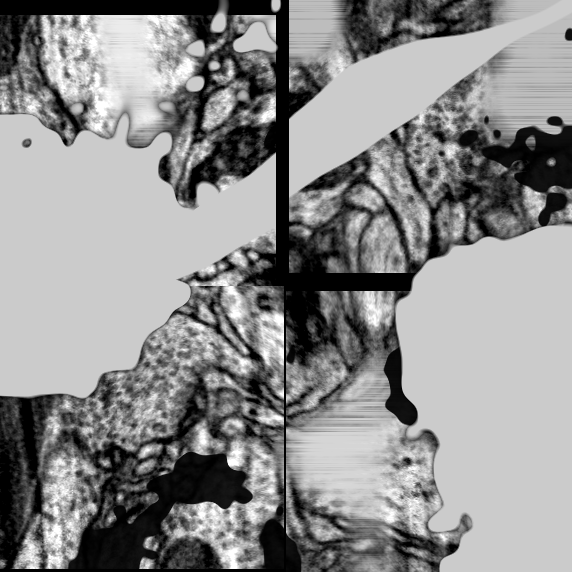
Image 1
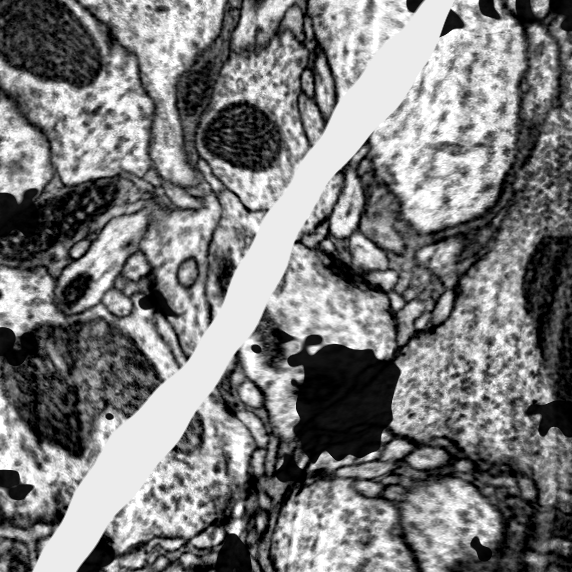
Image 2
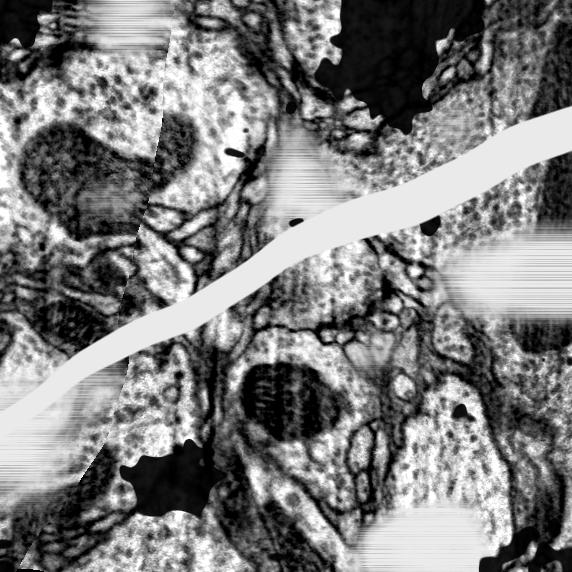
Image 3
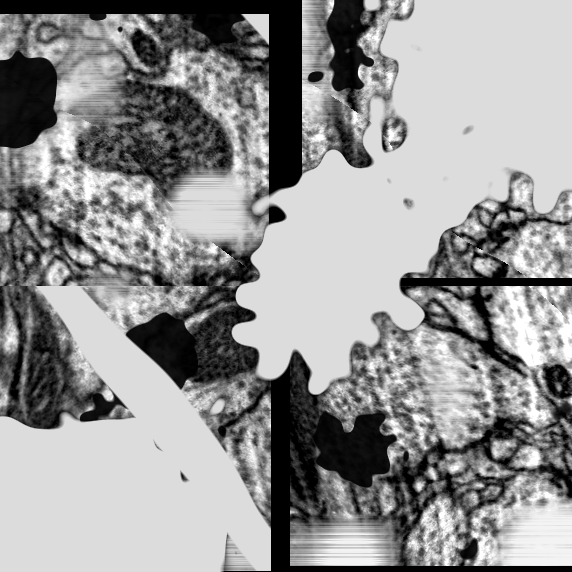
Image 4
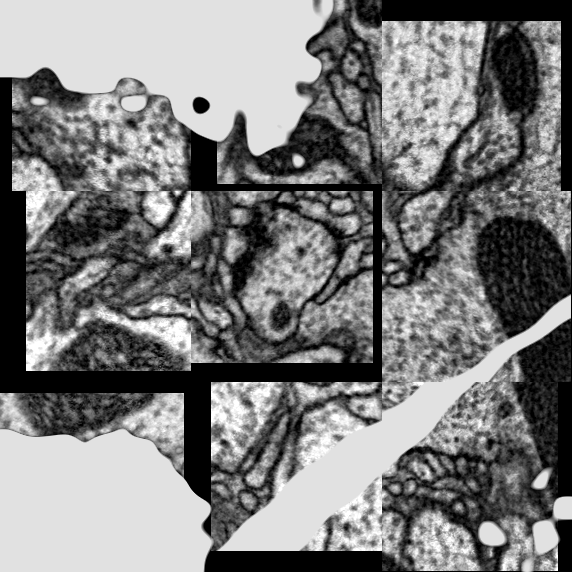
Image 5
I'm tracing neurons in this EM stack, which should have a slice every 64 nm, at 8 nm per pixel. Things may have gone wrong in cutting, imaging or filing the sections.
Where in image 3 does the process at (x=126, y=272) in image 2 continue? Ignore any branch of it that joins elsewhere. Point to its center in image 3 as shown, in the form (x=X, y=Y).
(x=194, y=255)

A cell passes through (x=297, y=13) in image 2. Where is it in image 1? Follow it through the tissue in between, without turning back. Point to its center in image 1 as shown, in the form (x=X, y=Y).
(x=253, y=60)

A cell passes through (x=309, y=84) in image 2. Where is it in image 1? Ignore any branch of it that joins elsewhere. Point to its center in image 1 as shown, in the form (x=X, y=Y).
(x=227, y=72)

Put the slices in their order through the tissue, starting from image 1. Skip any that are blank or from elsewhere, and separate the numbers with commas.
1, 5, 3, 4, 2

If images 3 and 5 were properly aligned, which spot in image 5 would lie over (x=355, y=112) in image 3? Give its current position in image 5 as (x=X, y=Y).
(x=349, y=391)

